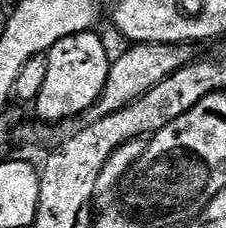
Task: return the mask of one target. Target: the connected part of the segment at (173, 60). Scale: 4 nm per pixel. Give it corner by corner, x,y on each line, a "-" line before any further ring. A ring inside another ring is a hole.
140,42
132,45
131,50
116,57
109,68
109,76
99,99
85,111
81,118
84,123
96,122
113,112
121,112
141,96
148,94
157,84
161,84
170,74
185,68
193,61
192,47
187,44
169,42

